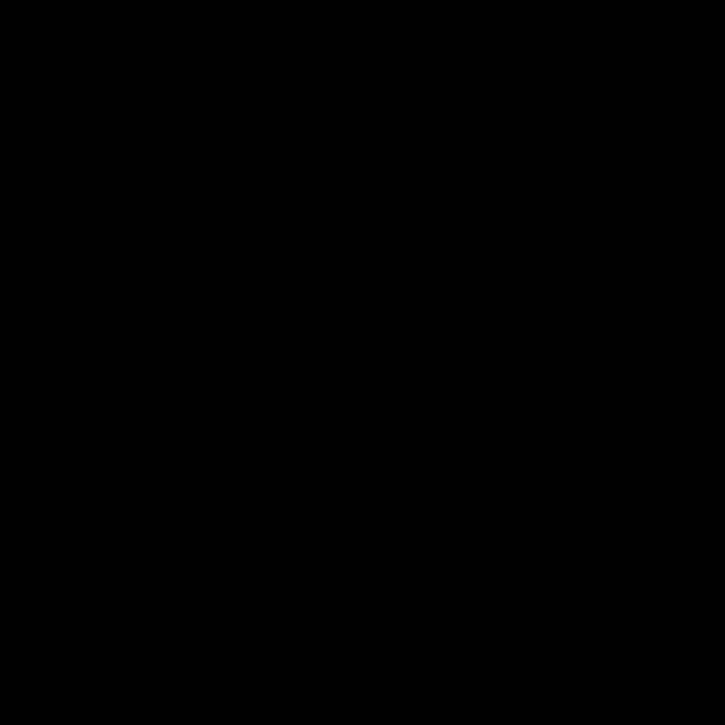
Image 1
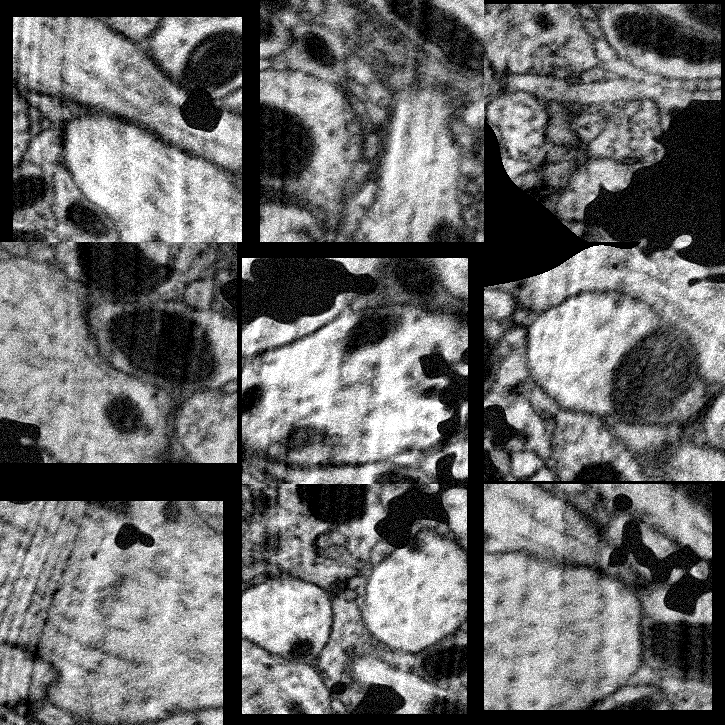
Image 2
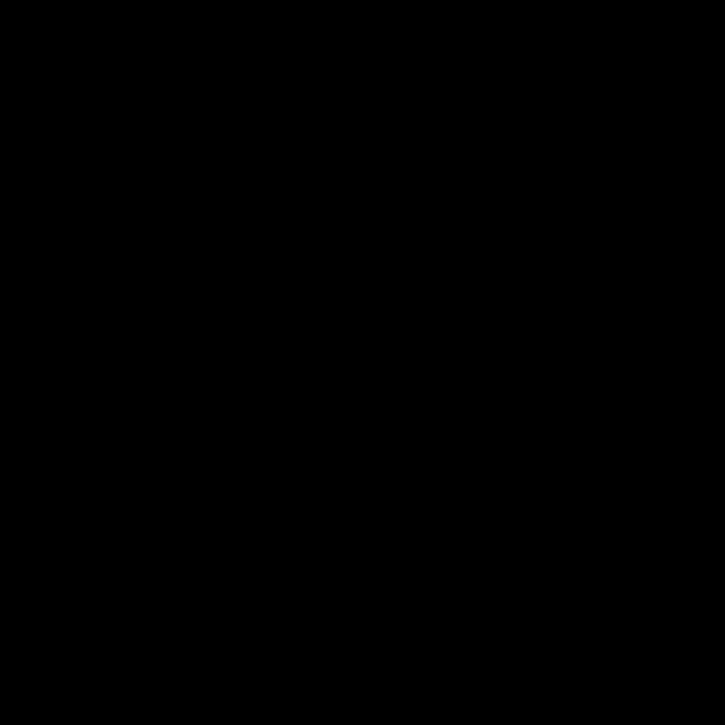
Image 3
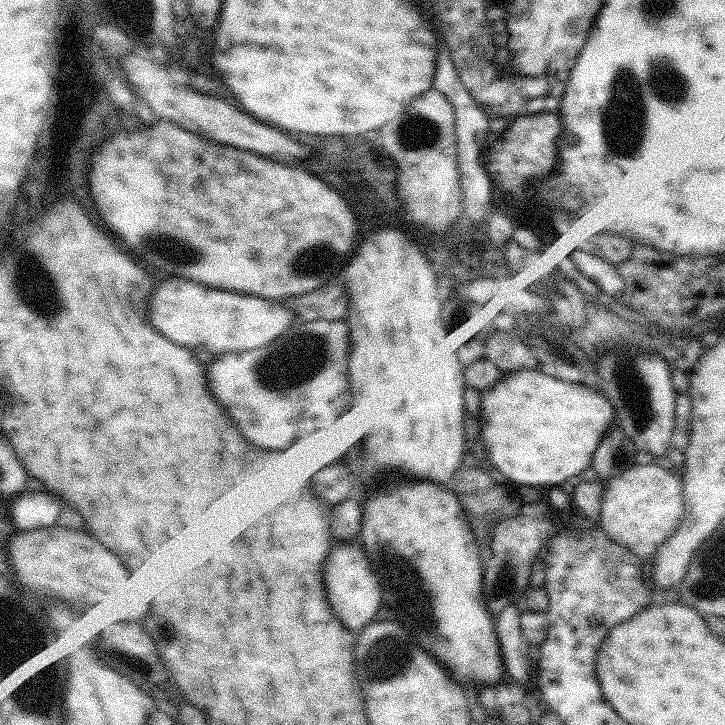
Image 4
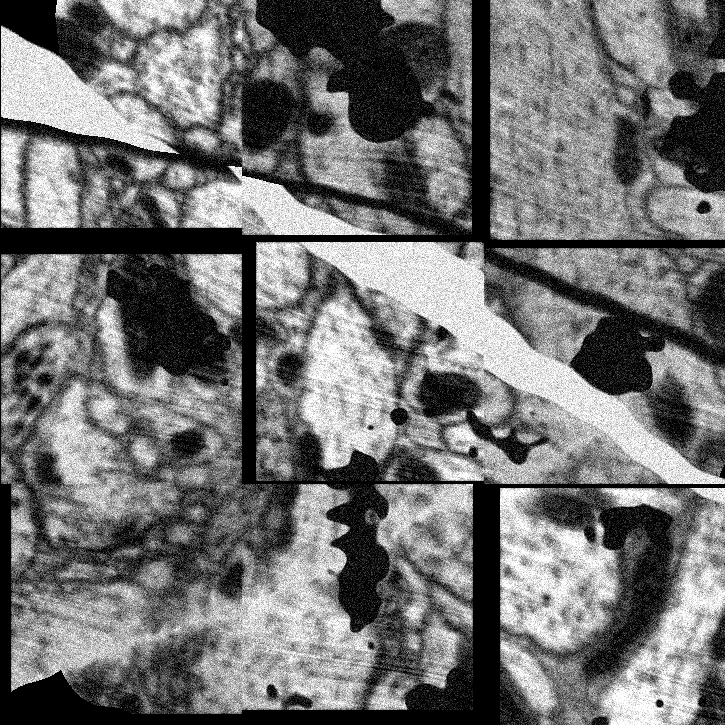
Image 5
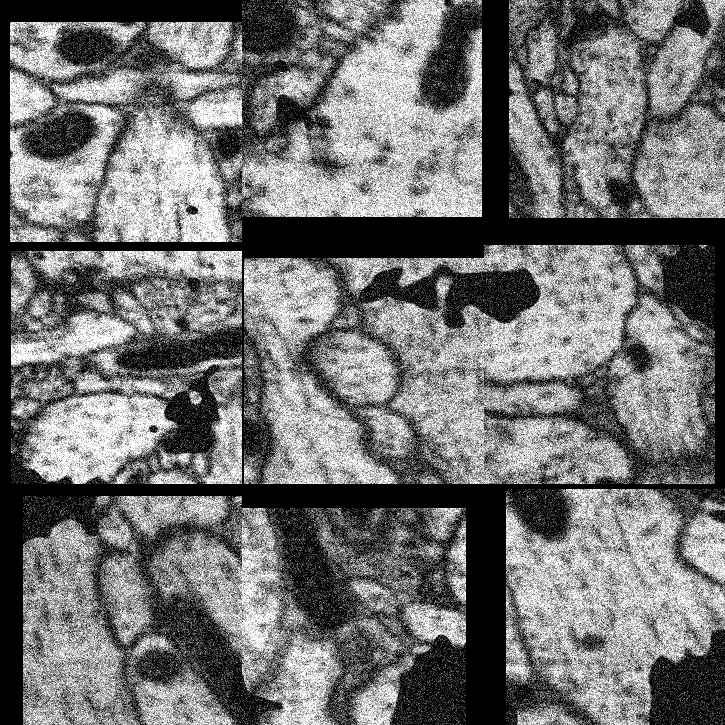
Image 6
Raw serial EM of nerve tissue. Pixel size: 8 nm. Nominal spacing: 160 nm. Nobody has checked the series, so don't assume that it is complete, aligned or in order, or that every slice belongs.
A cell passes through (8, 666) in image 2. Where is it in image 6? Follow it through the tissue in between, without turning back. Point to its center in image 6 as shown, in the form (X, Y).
(124, 591)

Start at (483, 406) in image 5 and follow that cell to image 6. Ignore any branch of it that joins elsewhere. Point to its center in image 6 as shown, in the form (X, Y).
(50, 174)

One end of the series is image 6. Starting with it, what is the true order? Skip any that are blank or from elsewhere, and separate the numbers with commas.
6, 4, 5, 2

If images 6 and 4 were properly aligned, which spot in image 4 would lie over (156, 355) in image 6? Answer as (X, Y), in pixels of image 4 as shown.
(646, 345)

